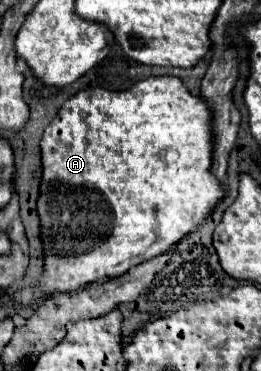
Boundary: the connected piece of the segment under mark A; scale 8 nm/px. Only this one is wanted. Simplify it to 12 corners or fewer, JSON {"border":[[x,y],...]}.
{"border":[[180,78],[44,130],[42,292],[122,276],[226,190]]}

